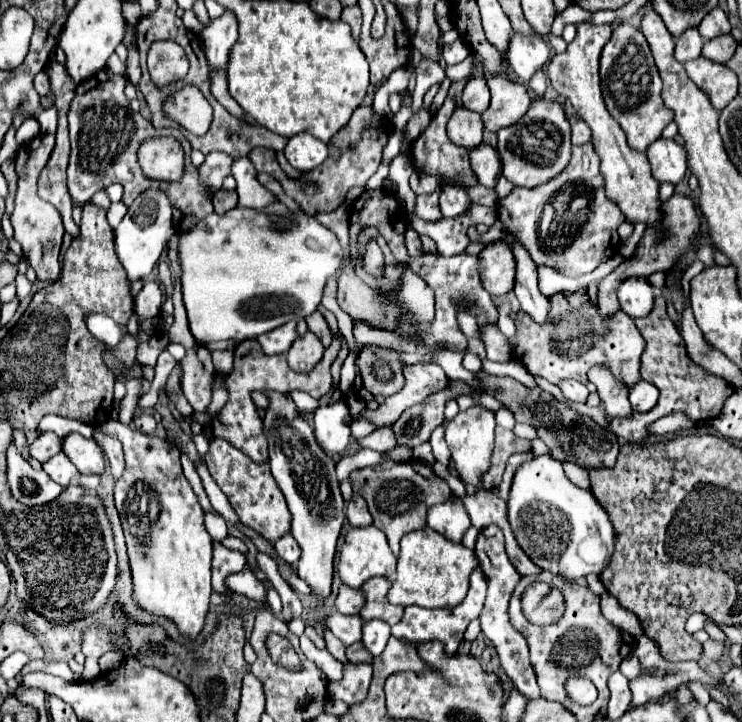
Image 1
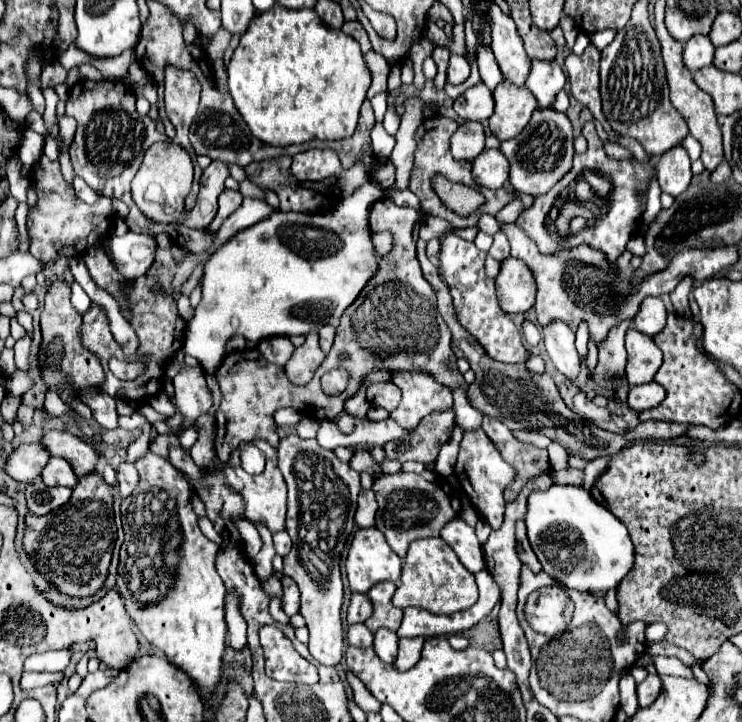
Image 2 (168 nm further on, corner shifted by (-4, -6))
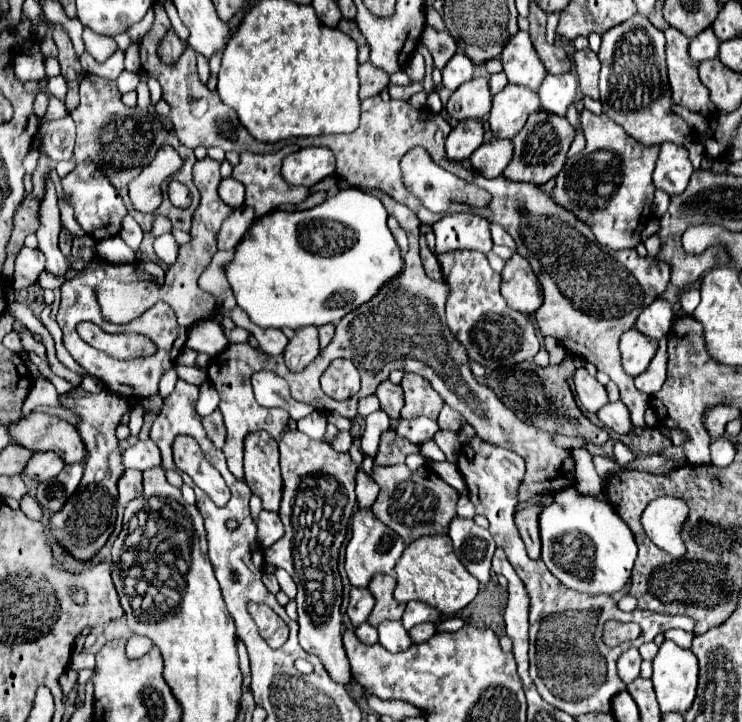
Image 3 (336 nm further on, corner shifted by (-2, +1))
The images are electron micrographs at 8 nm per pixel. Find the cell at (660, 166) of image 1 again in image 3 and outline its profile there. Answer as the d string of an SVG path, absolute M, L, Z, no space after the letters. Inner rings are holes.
M672 142L660 146L660 156L654 170L656 188L668 192L670 196L684 192L692 172L694 168L690 164L688 150L684 146L678 146Z

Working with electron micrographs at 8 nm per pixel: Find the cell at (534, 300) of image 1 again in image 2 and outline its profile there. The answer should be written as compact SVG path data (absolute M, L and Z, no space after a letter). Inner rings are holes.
M556 321L542 329L544 347L554 363L554 367L570 381L580 375L580 357L574 347L574 333L566 327L566 323Z

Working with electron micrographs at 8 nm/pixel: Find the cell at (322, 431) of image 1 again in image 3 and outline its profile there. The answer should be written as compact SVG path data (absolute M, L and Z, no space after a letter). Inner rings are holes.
M368 396L368 398L360 398L358 400L358 416L368 416L370 412L376 412L380 408L376 396Z

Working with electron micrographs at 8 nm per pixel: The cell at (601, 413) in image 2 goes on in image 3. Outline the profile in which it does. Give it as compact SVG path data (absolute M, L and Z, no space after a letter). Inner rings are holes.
M618 400L616 404L606 404L596 412L596 418L606 426L612 428L616 434L628 434L632 430L632 420L628 416L626 406Z

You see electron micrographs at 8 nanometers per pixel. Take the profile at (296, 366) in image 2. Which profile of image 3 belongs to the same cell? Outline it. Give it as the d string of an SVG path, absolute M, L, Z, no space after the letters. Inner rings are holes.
M308 326L308 328L296 330L296 336L288 342L288 346L284 350L286 366L292 372L300 372L316 356L318 356L318 328L316 326Z

